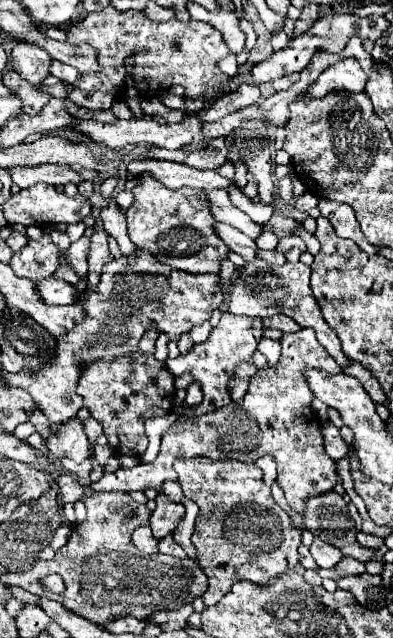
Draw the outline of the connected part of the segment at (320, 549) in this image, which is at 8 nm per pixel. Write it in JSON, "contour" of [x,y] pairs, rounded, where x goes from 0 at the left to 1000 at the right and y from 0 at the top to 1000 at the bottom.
{"contour":[[[799,842],[799,851],[789,854],[789,867],[794,867],[804,886],[819,889],[819,892],[840,892],[840,889],[850,889],[860,882],[860,876],[870,876],[865,861],[855,861],[850,854],[824,851],[809,842]]]}

